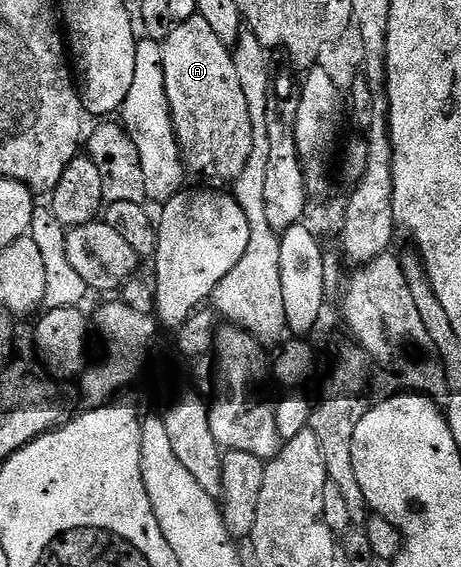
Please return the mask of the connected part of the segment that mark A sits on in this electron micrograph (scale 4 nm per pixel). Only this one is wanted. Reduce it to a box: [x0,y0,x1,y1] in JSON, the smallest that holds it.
[161,16,254,180]

